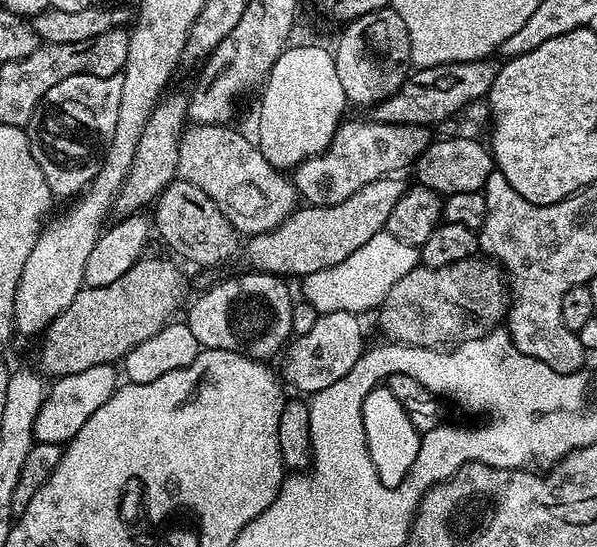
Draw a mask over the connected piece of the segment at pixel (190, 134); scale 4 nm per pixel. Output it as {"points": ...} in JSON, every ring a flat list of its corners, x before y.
{"points":[[195,123,181,133,178,141,179,177,196,184,244,236,274,230,300,204,293,181,285,179,279,169,269,164,257,143,249,138,228,124]]}

